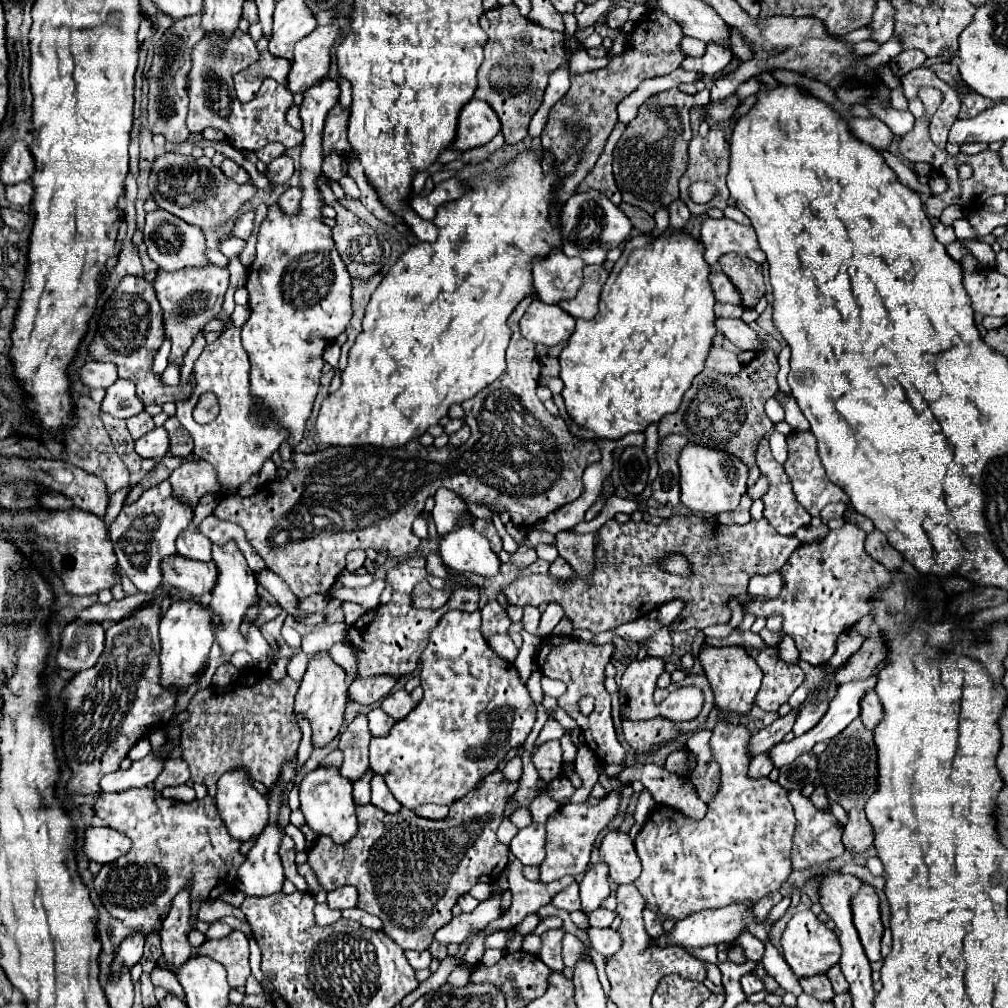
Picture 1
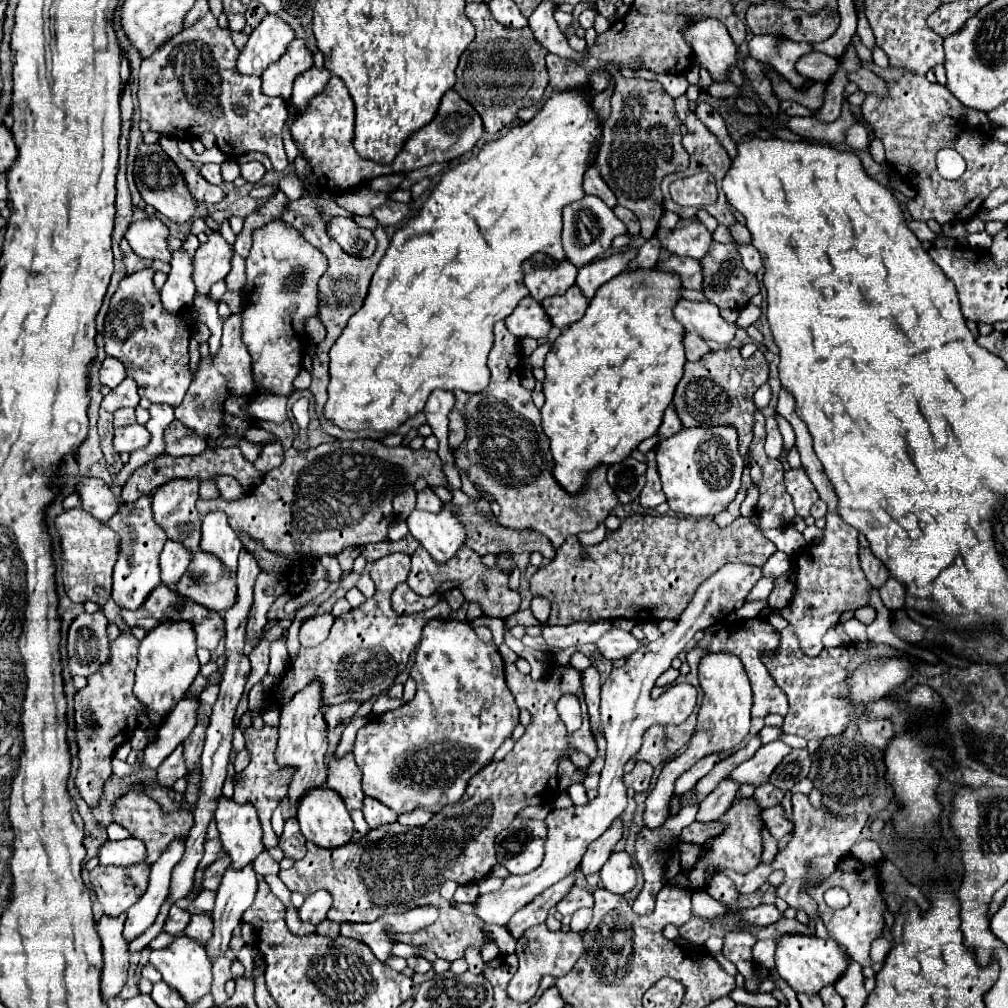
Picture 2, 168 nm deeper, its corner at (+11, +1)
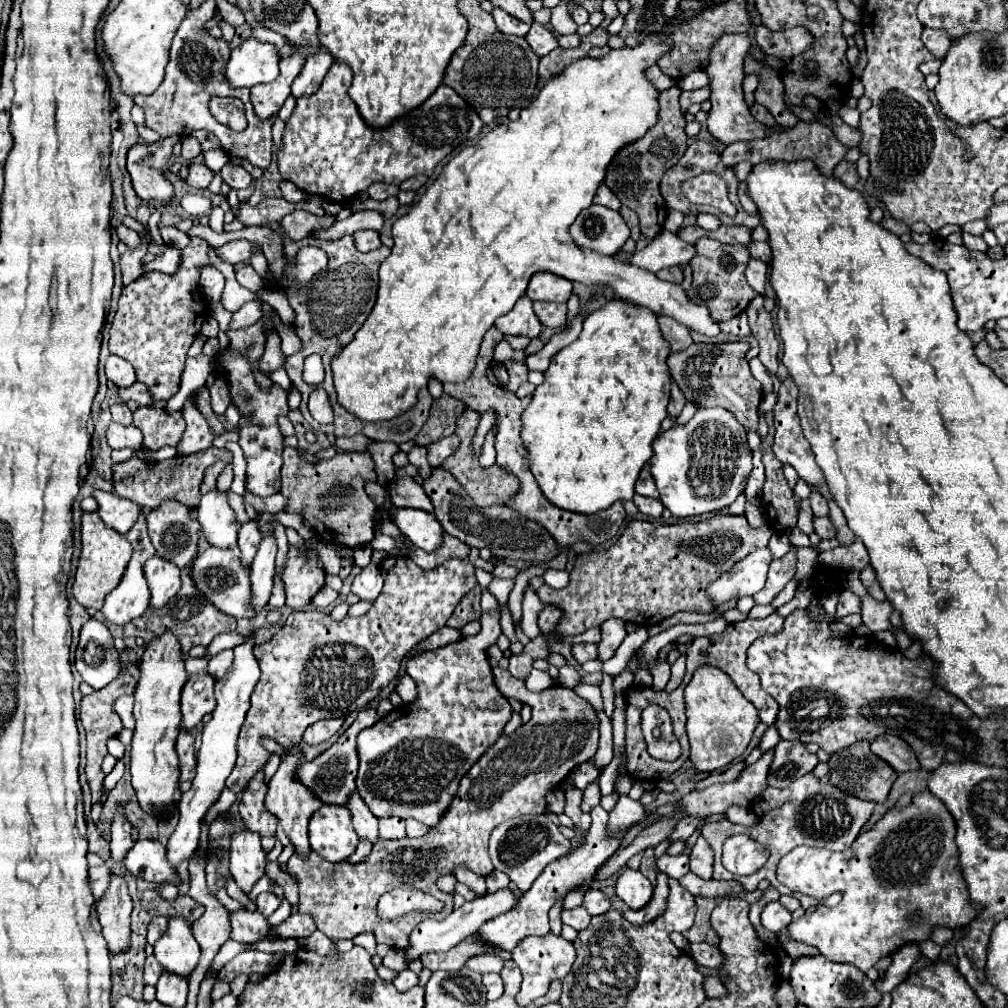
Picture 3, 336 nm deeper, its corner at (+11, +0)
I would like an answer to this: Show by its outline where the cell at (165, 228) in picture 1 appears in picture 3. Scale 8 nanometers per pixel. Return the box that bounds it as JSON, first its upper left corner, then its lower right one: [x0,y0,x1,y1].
[116,223,140,247]

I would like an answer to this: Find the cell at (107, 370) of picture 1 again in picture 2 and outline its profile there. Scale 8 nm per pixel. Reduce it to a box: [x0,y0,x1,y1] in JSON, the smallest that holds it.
[98,358,126,386]

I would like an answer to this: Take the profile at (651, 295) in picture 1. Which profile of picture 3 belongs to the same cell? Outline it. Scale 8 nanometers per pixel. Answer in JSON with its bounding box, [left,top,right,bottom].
[520,299,670,515]

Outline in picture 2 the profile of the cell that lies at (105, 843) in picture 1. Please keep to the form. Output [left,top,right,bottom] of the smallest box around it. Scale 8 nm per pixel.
[98,838,146,866]

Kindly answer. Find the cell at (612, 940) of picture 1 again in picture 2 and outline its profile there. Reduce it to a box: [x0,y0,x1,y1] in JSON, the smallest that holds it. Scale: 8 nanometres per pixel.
[508,924,584,1002]

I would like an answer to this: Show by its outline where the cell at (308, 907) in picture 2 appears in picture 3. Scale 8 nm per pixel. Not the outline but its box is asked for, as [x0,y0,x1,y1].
[270,911,316,939]

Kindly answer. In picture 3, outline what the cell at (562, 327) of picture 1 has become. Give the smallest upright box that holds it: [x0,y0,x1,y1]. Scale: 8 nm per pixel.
[494,295,542,337]

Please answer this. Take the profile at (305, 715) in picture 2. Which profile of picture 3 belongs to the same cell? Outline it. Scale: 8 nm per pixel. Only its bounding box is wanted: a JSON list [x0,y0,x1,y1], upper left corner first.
[266,749,322,857]

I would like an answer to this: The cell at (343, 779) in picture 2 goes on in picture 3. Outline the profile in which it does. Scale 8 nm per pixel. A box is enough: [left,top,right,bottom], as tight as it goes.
[348,793,378,843]

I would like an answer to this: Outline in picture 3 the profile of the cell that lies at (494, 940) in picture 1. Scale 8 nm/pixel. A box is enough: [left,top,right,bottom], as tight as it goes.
[482,973,504,1001]

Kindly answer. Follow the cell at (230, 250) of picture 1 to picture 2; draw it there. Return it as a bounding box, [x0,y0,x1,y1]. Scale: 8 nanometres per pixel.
[160,234,200,314]

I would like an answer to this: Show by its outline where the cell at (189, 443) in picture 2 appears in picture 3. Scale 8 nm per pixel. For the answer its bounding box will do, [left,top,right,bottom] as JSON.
[134,407,186,451]

